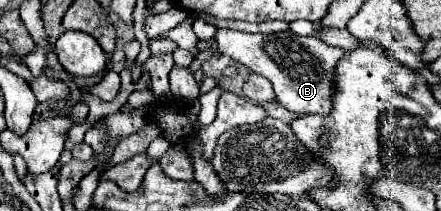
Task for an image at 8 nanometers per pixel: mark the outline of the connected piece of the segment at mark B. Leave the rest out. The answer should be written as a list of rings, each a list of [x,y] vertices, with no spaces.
[[[217,30],[215,42],[221,54],[231,56],[235,62],[251,68],[255,74],[265,76],[275,90],[277,100],[297,116],[301,114],[329,114],[333,72],[339,58],[345,54],[341,48],[327,46],[317,36],[301,38],[293,32],[275,34],[249,34],[239,30]]]

